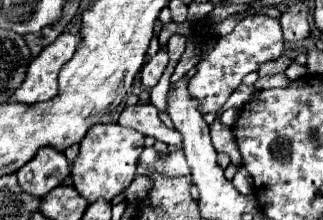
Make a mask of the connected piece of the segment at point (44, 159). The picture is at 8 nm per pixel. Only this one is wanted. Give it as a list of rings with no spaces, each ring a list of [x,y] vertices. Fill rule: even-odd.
[[[40,148],[38,154],[16,172],[20,188],[36,198],[46,196],[52,188],[60,186],[68,174],[66,156],[54,148]]]

